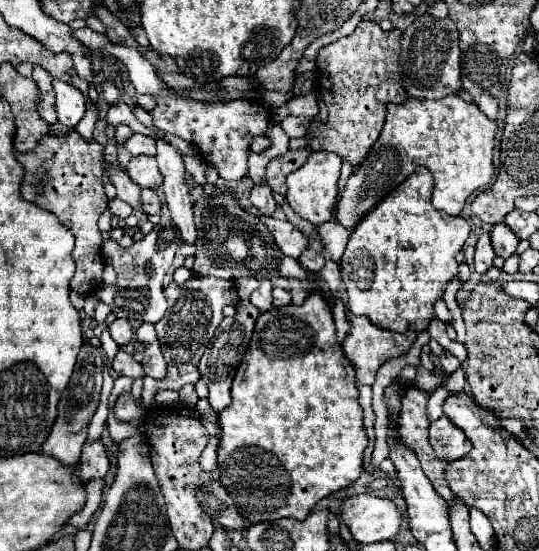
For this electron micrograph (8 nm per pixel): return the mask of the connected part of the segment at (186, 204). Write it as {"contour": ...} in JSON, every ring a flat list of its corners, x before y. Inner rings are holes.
{"contour":[[156,139,156,159,158,167,164,175,164,195,166,195,166,207,170,211,172,221,182,233,182,241,188,245,196,243,196,225,192,215,192,201,188,195,188,185,184,179,184,161,182,153,170,145,166,139]]}

